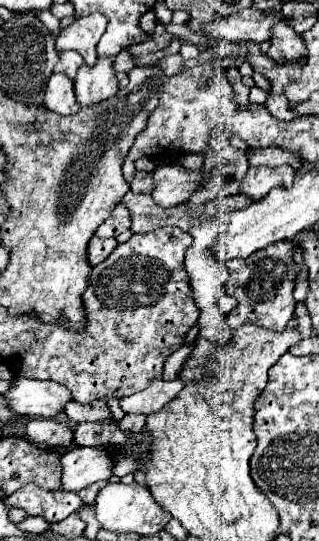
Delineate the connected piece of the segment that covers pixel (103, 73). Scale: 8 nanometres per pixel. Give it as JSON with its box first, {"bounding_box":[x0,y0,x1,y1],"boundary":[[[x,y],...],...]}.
{"bounding_box":[75,57,117,107],"boundary":[[[99,57],[93,67],[81,65],[75,77],[75,93],[81,107],[99,103],[117,93],[117,77],[113,57]]]}

